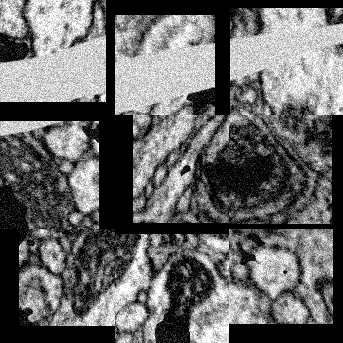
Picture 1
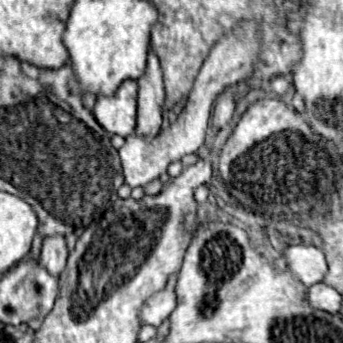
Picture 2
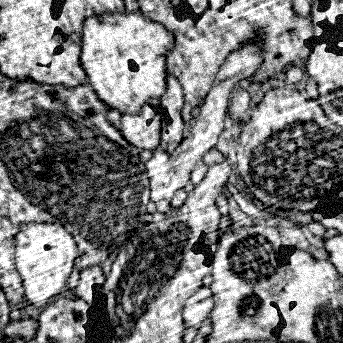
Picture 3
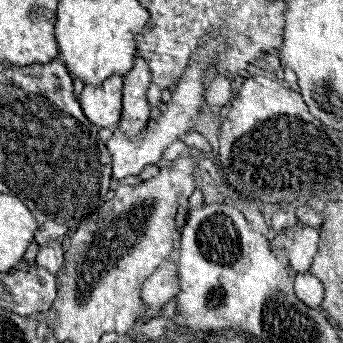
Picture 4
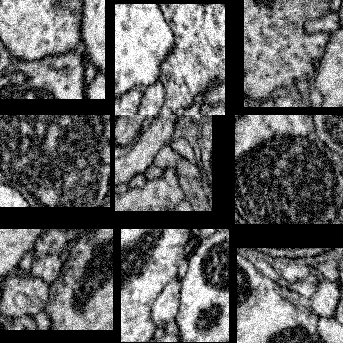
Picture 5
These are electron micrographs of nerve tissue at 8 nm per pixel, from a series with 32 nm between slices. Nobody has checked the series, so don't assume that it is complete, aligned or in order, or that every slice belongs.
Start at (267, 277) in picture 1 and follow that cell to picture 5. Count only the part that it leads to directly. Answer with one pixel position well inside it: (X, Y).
(324, 304)

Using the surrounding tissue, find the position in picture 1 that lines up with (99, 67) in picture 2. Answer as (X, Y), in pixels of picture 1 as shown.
(56, 36)

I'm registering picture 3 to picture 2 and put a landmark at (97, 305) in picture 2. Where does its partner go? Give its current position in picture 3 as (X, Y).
(138, 320)

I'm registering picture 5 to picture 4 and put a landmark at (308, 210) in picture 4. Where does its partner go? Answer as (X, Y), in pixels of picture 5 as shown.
(318, 265)

